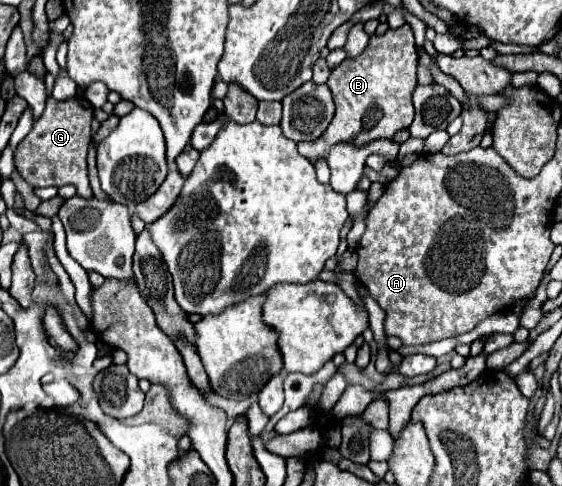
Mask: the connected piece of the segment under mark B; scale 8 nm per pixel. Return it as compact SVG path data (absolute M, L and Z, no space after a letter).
M410 25L388 29L384 35L372 35L368 49L360 57L344 59L332 69L326 85L332 91L336 113L324 135L318 141L298 143L300 155L310 163L328 155L328 149L336 143L352 141L356 147L372 143L376 139L392 139L400 129L408 129L414 119L412 89L416 87L418 51Z

